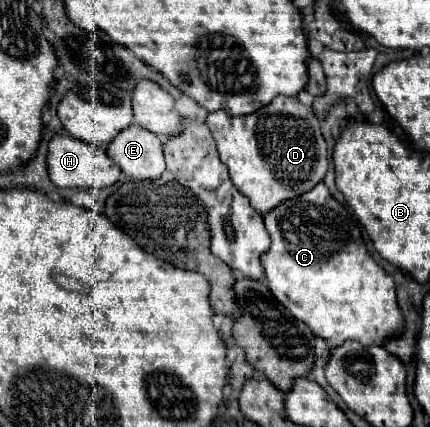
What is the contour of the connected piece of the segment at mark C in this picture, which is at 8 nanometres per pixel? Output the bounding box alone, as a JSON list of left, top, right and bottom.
[261,182,401,346]

